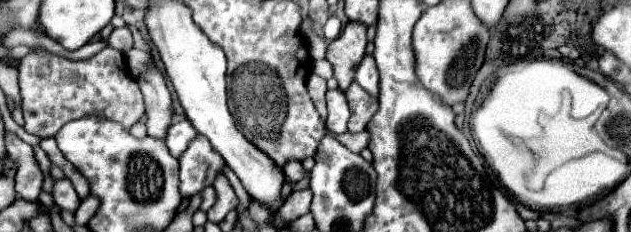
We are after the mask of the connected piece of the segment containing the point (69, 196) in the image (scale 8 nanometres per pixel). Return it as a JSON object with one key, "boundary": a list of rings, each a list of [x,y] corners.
{"boundary":[[[54,179],[54,187],[52,187],[52,197],[54,203],[60,205],[60,209],[68,209],[74,213],[74,209],[78,209],[80,199],[74,191],[74,187],[70,185],[68,179]]]}

